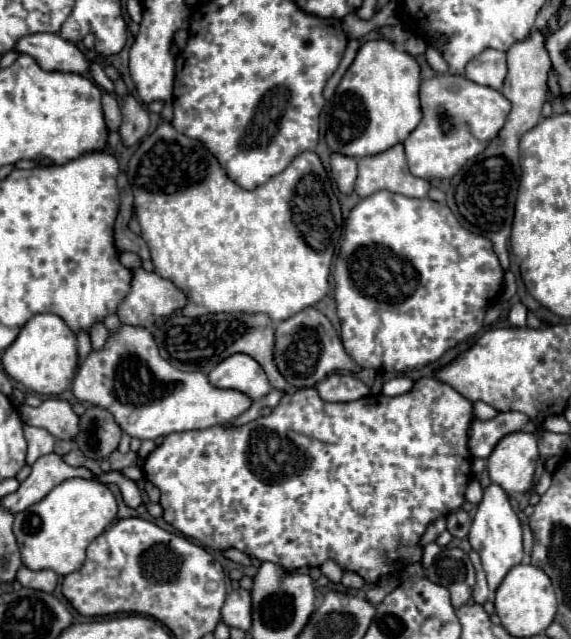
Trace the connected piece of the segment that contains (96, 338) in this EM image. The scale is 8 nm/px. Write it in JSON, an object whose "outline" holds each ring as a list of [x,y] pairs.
{"outline":[[[95,324],[93,332],[91,332],[91,344],[93,344],[93,348],[95,348],[95,350],[103,350],[107,338],[109,338],[107,328],[105,328],[103,324]]]}

